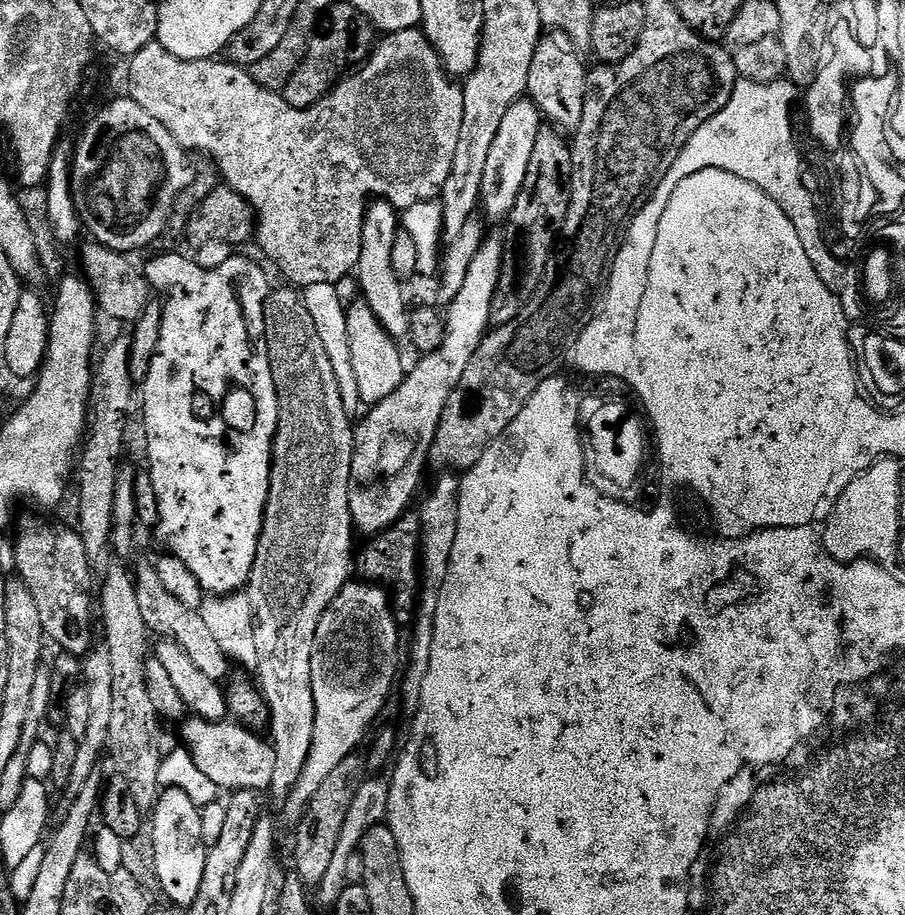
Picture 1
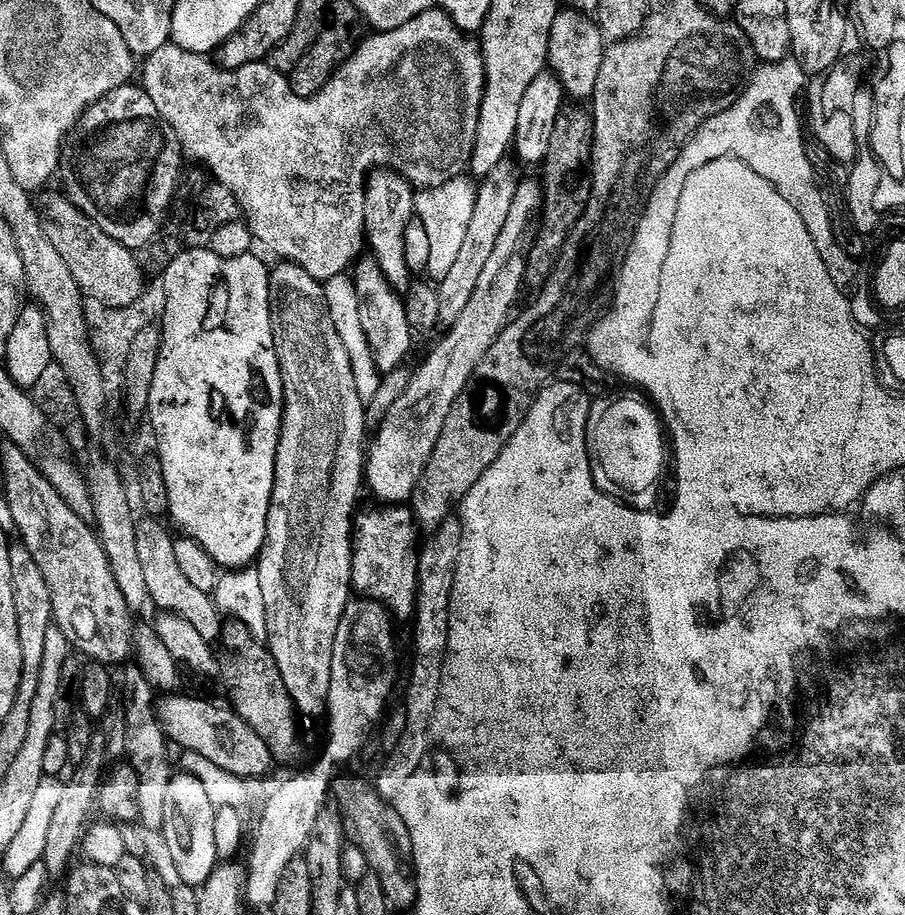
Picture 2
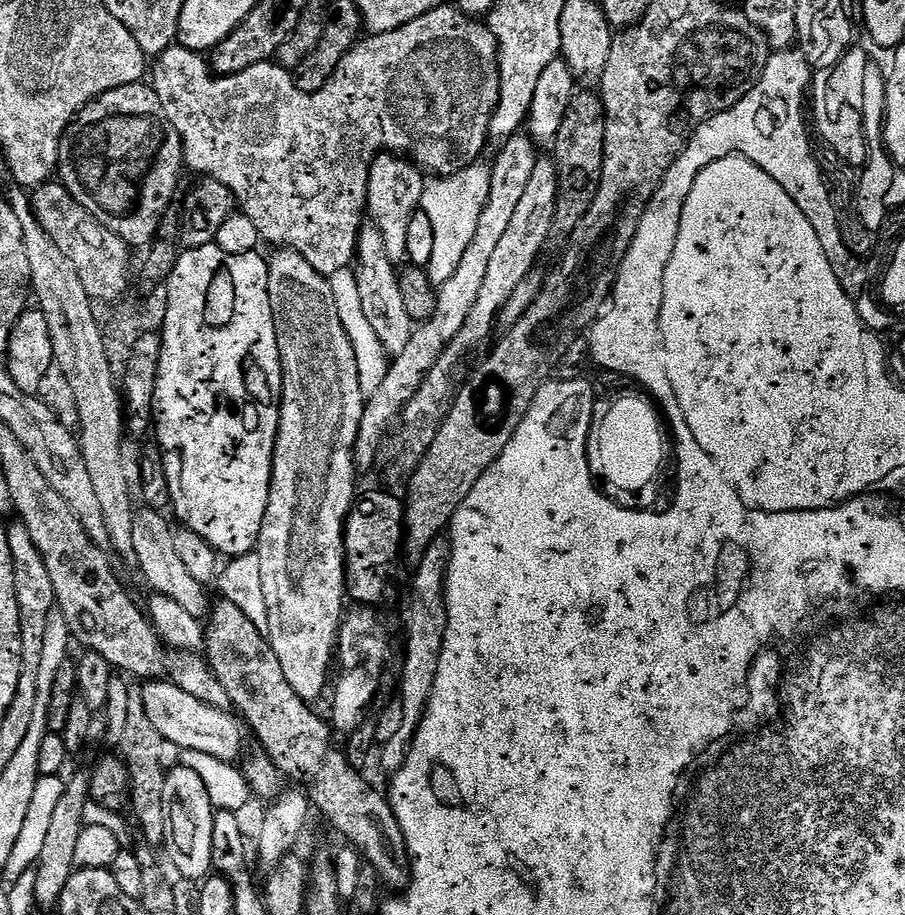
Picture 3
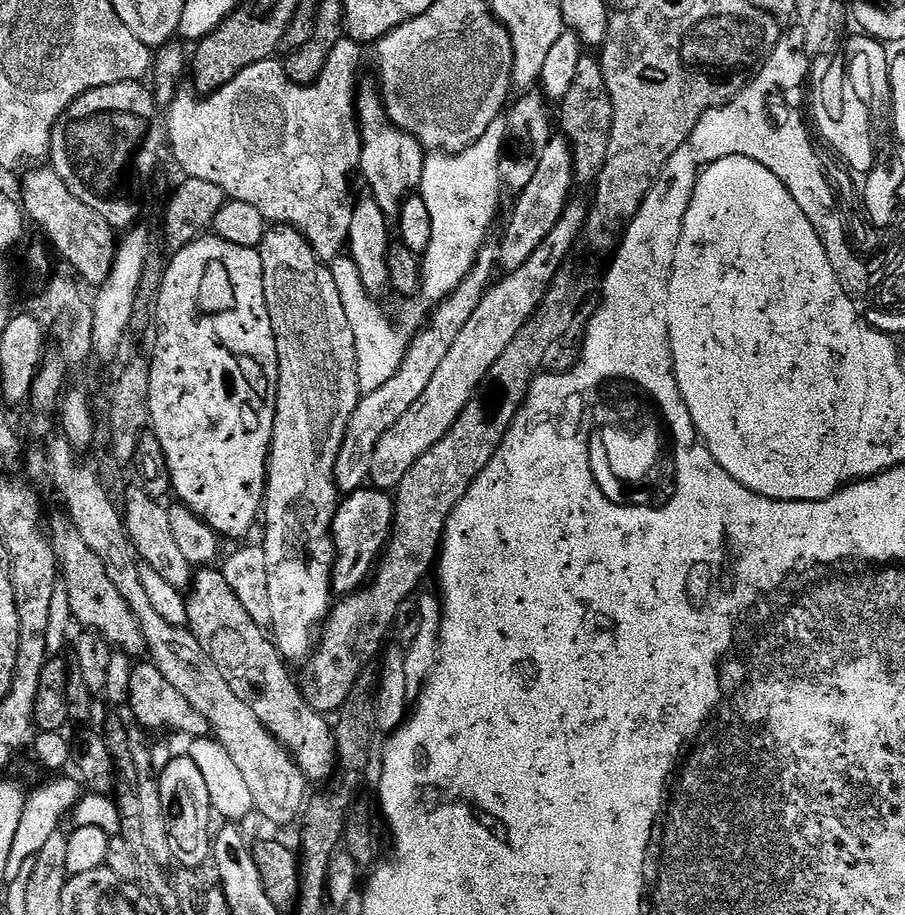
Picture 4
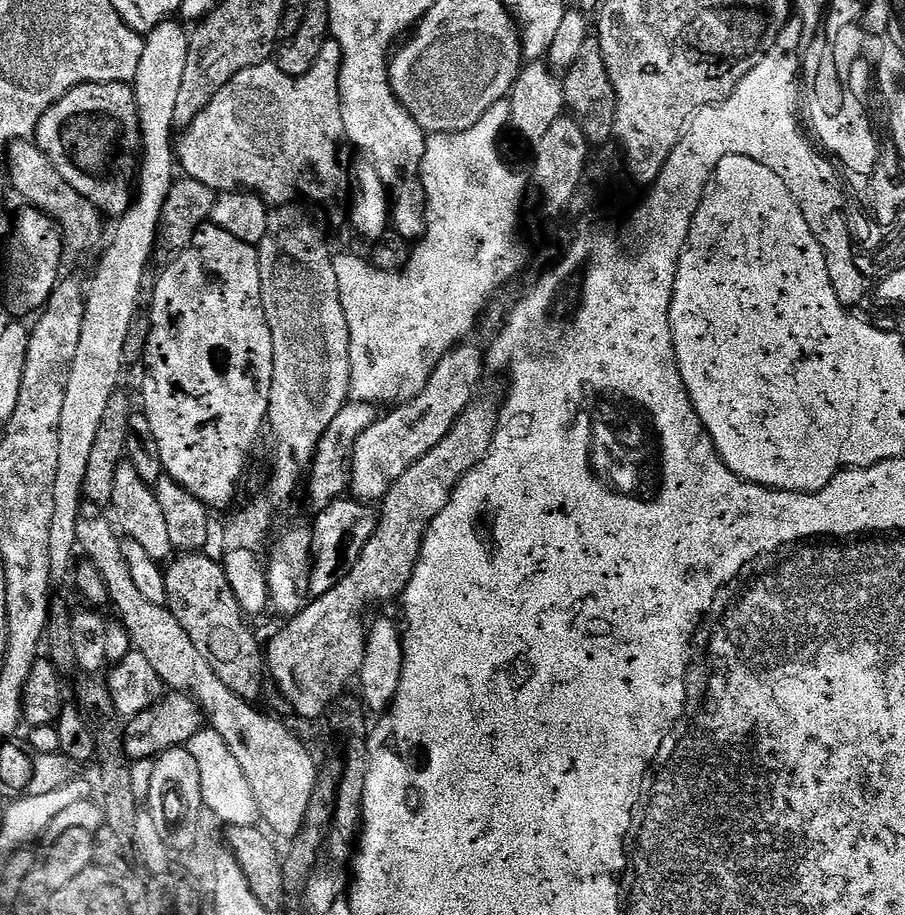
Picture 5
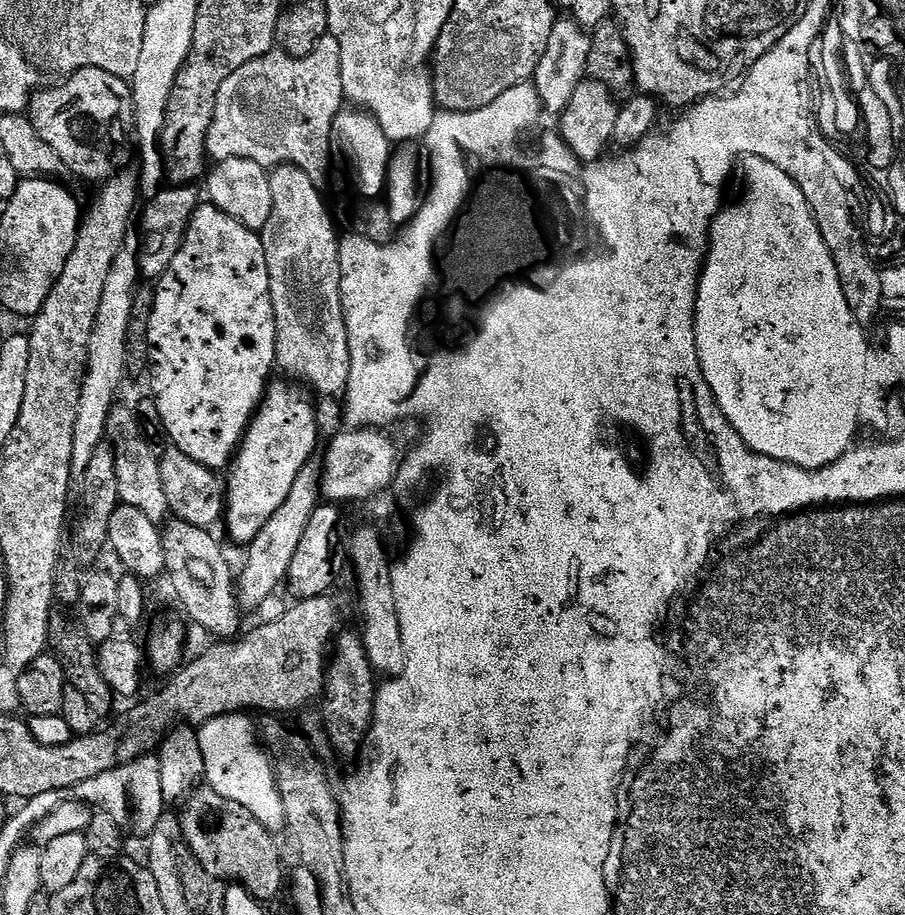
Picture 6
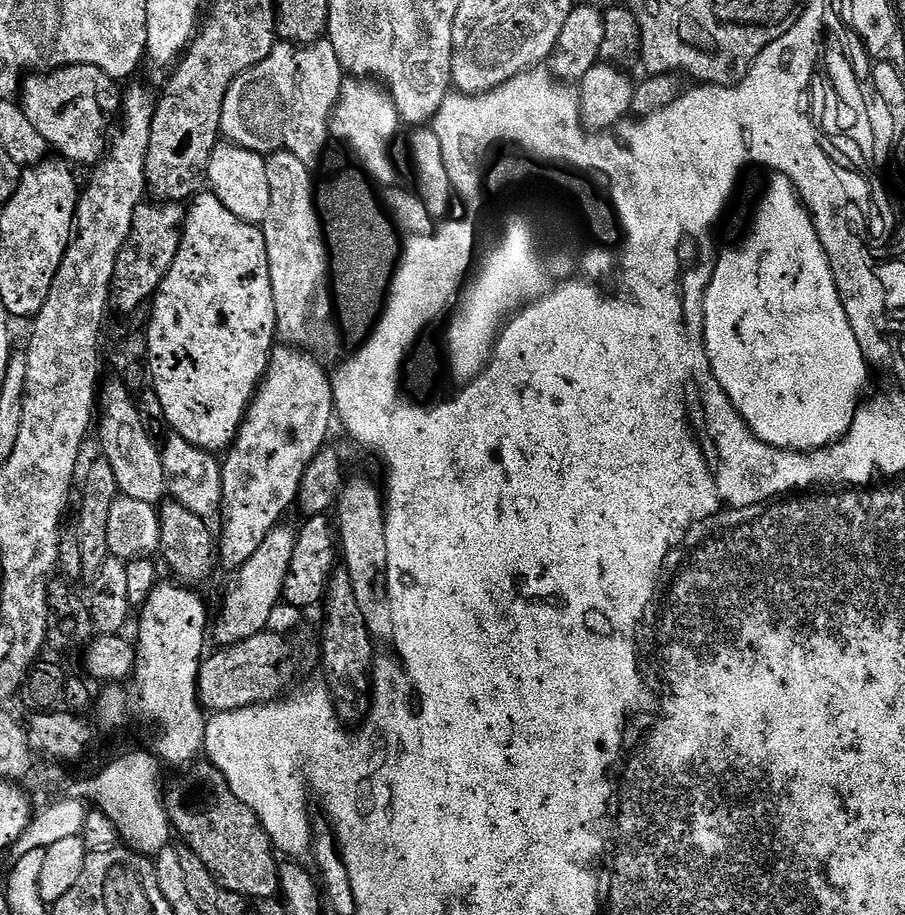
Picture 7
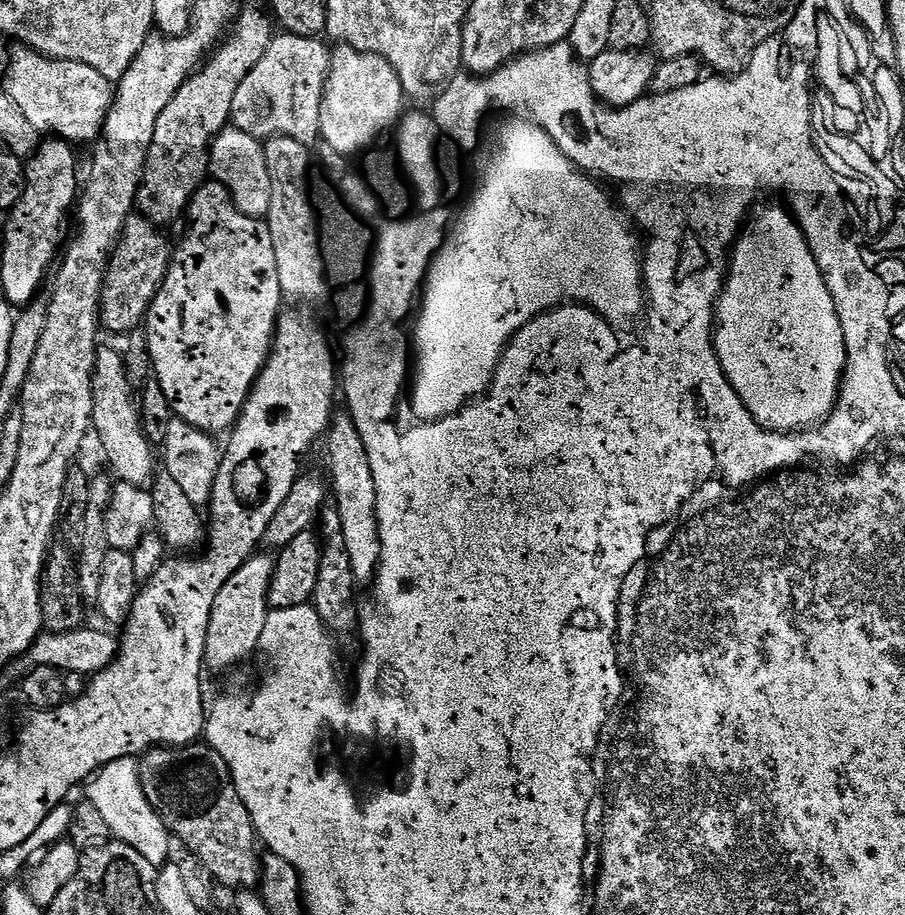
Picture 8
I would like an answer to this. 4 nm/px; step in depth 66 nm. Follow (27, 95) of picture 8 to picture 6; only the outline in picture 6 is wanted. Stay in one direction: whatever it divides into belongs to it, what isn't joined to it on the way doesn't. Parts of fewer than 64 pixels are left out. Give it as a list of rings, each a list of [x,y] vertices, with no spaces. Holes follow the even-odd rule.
[[[87,68],[55,88],[37,92],[32,97],[30,119],[42,142],[80,180],[100,186],[127,165],[124,163],[128,160],[128,147],[134,144],[136,126],[129,81],[104,70]]]

